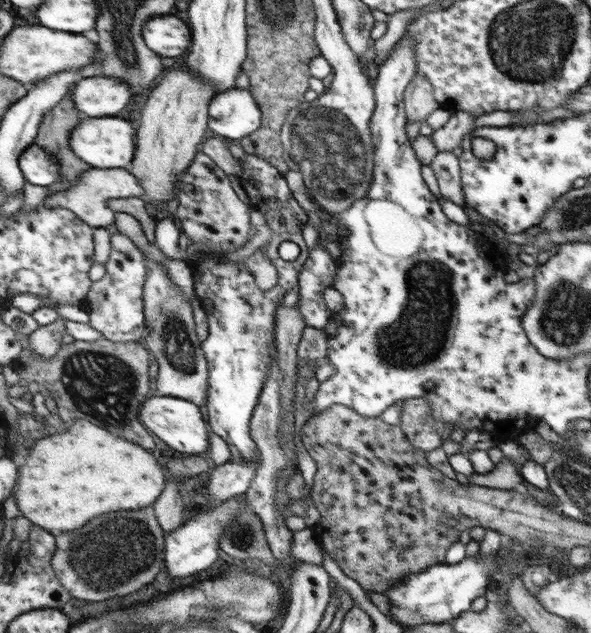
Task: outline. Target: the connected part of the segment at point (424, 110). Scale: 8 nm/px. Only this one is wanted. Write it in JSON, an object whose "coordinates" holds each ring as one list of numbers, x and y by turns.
{"coordinates":[[416,73,403,94,408,122,424,123,432,112,441,108,433,95,432,84,425,75]]}

